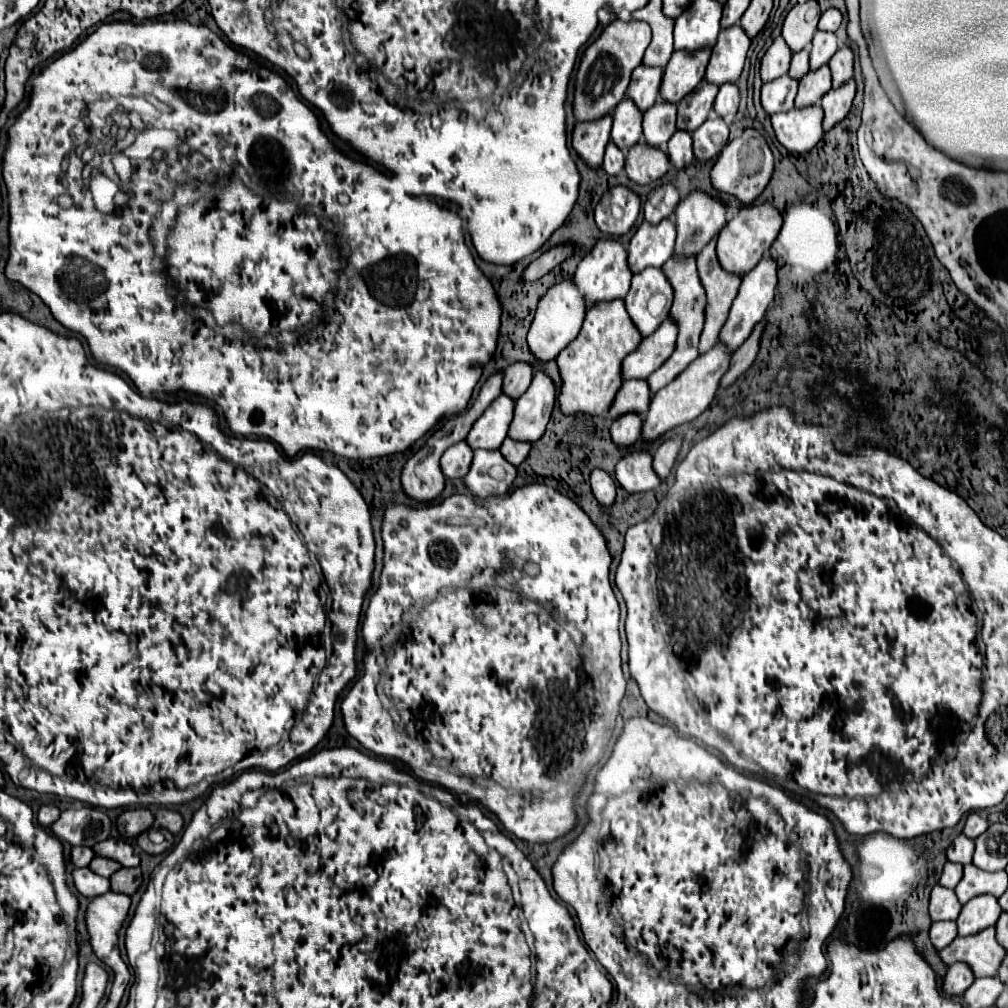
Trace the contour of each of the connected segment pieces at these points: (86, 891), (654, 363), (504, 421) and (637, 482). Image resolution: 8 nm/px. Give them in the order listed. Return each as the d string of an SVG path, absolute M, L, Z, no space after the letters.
M88 867L74 869L72 875L74 875L74 885L76 885L78 893L82 893L84 897L98 897L98 895L110 891L110 887L108 887L110 879L102 877L102 875L96 875Z
M668 317L652 335L644 337L640 347L632 351L624 363L624 379L646 379L652 371L656 371L668 355L672 355L672 347L676 345L678 327L672 317Z
M498 395L482 417L470 429L466 441L472 449L496 449L508 435L508 427L512 423L512 409L516 407L516 399L508 399L508 395Z
M648 449L628 453L616 465L616 481L628 493L656 489L662 483L662 479L652 471L652 459L654 453Z

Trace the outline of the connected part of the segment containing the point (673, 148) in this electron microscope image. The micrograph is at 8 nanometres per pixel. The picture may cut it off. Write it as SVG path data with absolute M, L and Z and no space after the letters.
M676 131L672 135L672 139L668 141L668 157L670 163L674 163L676 167L686 167L692 163L694 151L692 151L692 137L688 135L688 131Z

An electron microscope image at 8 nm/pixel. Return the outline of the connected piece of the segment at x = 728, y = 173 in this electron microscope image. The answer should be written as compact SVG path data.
M748 127L748 129L742 131L742 135L734 137L724 147L724 151L716 159L710 175L712 175L712 183L714 183L714 187L718 191L724 191L724 193L730 193L730 195L738 197L742 205L752 205L752 201L768 185L772 169L774 169L774 155L772 155L770 147L768 147L764 135L760 135L758 129Z

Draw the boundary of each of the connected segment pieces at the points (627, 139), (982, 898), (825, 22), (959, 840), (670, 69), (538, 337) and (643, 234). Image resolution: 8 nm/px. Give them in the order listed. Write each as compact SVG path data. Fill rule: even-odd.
M624 99L618 103L614 111L614 125L612 125L612 141L622 149L630 149L642 139L642 111L636 111L636 103L632 99Z
M978 895L970 899L958 917L958 935L972 935L978 933L990 925L996 923L996 919L1002 915L1000 903L994 895Z
M830 7L822 13L820 17L820 23L818 23L818 29L822 31L836 31L842 23L842 13L836 9L836 7Z
M960 833L948 851L948 861L966 865L972 861L972 855L974 855L974 841L968 839L964 833Z
M710 49L696 51L696 55L688 55L688 51L674 51L668 67L664 69L664 79L660 87L662 99L678 103L684 95L688 95L702 81L708 59Z
M564 279L564 281L554 283L538 303L532 327L528 331L530 349L542 361L554 359L570 341L576 339L576 335L580 333L584 315L586 315L586 303L584 303L584 295L580 295L580 287L576 287L572 283L572 279Z
M672 217L662 219L658 225L650 225L648 221L644 221L628 245L628 265L632 273L638 273L646 267L662 267L672 257L674 245L676 245L676 223Z

